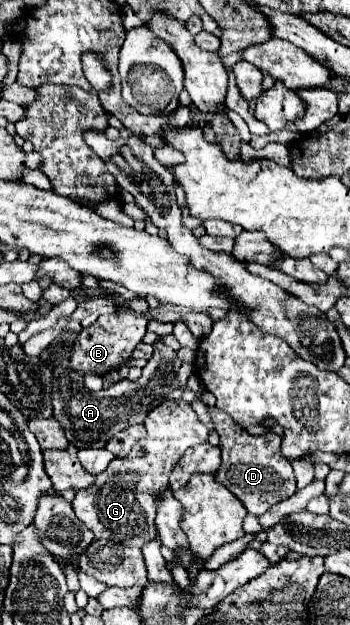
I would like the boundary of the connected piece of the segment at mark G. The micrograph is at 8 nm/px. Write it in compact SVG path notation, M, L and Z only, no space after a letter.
M175 399L175 401L165 401L161 405L157 405L153 411L149 411L149 415L143 421L147 435L143 439L139 439L135 443L135 447L131 449L131 453L127 457L115 459L107 471L103 471L101 475L97 475L93 487L81 489L77 491L75 499L71 501L71 507L75 511L75 515L79 517L79 521L83 521L93 533L95 539L111 539L115 543L123 543L127 547L143 547L147 541L157 537L157 529L155 529L155 511L159 505L157 495L165 489L169 489L169 473L173 469L173 465L181 459L181 455L197 443L205 443L209 439L209 429L199 421L197 413L191 409L191 405L183 399Z

